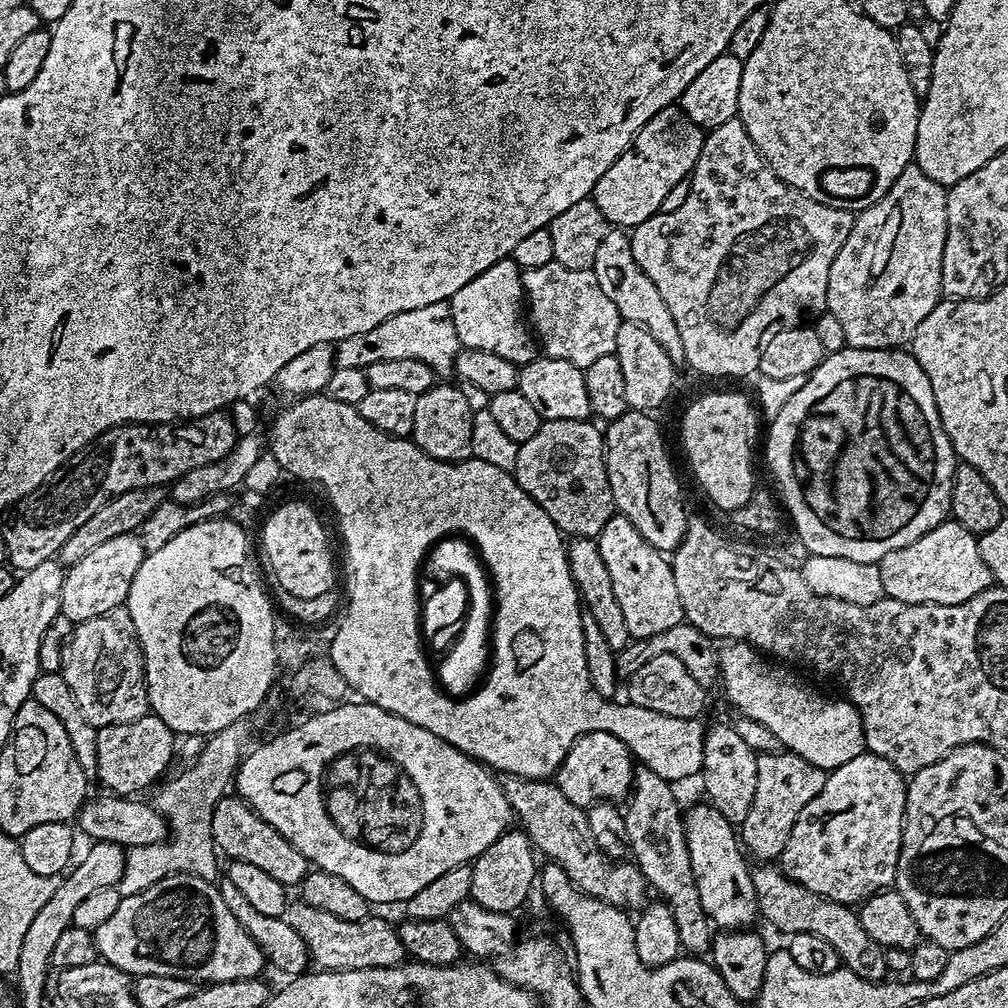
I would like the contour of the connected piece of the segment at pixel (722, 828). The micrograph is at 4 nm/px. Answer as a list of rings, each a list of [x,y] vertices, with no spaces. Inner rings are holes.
[[[701,802],[684,812],[684,833],[698,898],[702,898],[702,910],[709,921],[720,930],[747,929],[751,925],[748,923],[757,919],[758,909],[752,868],[742,851],[737,829],[726,818],[722,818],[722,814],[718,814],[711,804]]]

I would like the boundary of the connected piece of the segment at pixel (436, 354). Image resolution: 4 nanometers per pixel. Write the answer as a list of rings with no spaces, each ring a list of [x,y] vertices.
[[[431,303],[416,310],[403,311],[388,318],[374,329],[364,334],[351,335],[350,338],[337,341],[334,348],[334,359],[337,367],[367,369],[374,362],[401,361],[405,358],[418,358],[426,361],[439,377],[451,373],[455,367],[455,356],[461,351],[462,345],[454,327],[451,305]]]

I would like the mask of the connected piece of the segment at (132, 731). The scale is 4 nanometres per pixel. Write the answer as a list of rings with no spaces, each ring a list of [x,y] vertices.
[[[155,714],[99,729],[96,734],[98,746],[96,776],[108,787],[105,789],[109,793],[135,797],[143,788],[151,789],[161,779],[159,776],[167,770],[168,763],[172,760],[172,751],[176,748],[175,739],[177,740],[177,737],[172,729]]]

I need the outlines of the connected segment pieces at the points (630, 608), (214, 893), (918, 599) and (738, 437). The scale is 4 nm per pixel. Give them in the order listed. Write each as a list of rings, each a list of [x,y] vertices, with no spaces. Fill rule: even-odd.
[[[613,514],[602,526],[598,543],[602,550],[602,562],[606,562],[606,570],[610,570],[610,582],[614,582],[614,595],[622,606],[622,614],[626,618],[626,630],[629,637],[635,639],[650,639],[654,634],[662,634],[662,630],[670,630],[670,626],[685,623],[682,610],[682,598],[678,594],[678,585],[674,582],[672,565],[669,557],[652,546],[638,532],[630,518]]]
[[[175,872],[138,894],[123,897],[118,910],[95,928],[94,937],[99,959],[133,978],[158,974],[221,984],[257,979],[266,968],[263,950],[222,902],[219,887],[185,872]]]
[[[951,518],[922,534],[910,546],[890,550],[878,563],[885,597],[907,604],[961,604],[994,584],[980,552],[979,539]]]
[[[708,392],[684,412],[684,421],[680,424],[684,452],[692,463],[697,482],[720,508],[740,508],[752,497],[752,439],[756,436],[756,416],[753,401],[748,401],[740,392]]]

